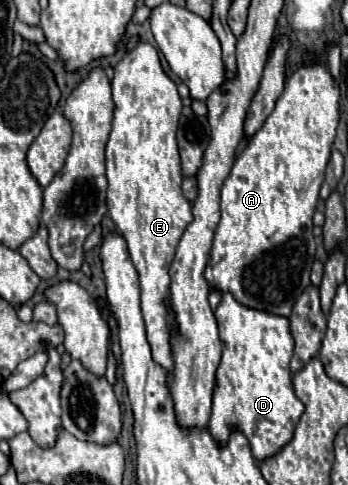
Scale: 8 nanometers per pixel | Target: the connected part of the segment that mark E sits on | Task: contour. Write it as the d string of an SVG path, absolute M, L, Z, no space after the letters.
M139 43L133 51L127 53L127 57L123 57L117 67L115 67L115 77L111 81L111 89L113 89L113 101L115 101L115 117L113 117L113 129L111 129L111 137L109 137L109 143L107 143L107 179L109 179L109 187L107 187L107 209L109 209L109 215L117 227L117 231L121 233L121 237L125 239L127 243L127 251L129 251L129 257L137 269L137 275L139 275L139 289L141 289L141 311L143 311L143 319L145 319L145 327L147 327L147 341L151 345L151 351L153 351L153 361L159 363L165 371L167 371L167 383L171 385L173 377L173 369L175 369L175 361L173 361L173 351L171 351L171 337L169 337L169 307L167 307L167 299L169 299L169 265L175 257L175 249L177 249L177 243L185 231L185 227L193 221L193 215L191 215L191 203L183 197L183 191L181 191L181 181L183 181L183 175L181 175L181 161L179 161L179 149L177 149L177 139L175 139L175 131L177 131L177 121L179 121L179 115L181 115L181 99L179 99L179 93L177 93L177 85L165 75L163 67L161 67L161 61L159 61L159 53L153 45L149 43Z

